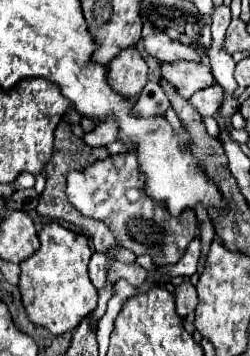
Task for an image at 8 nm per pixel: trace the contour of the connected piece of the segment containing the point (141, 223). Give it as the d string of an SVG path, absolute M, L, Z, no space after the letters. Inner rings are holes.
M136 151L110 155L104 161L94 163L90 169L86 167L84 171L72 171L68 175L66 195L82 215L106 223L120 247L130 249L134 255L150 255L154 265L160 267L178 263L186 253L190 239L194 237L196 213L192 209L184 209L180 217L172 217L162 201L152 201L152 197L144 193L144 173L140 173ZM126 189L138 189L140 199L128 201Z

